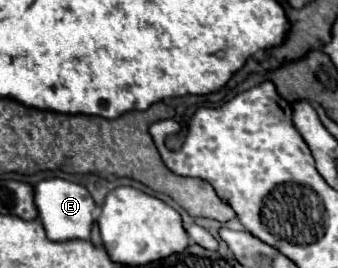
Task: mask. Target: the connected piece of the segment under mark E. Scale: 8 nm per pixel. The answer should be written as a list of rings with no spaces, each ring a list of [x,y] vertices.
[[[45,179],[35,185],[35,205],[39,209],[39,219],[47,231],[47,237],[51,241],[69,241],[69,239],[89,239],[93,229],[93,209],[95,201],[91,193],[73,181],[67,179]]]

